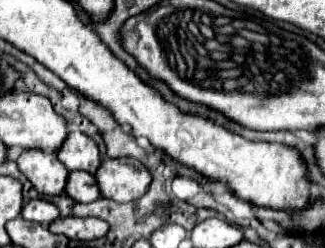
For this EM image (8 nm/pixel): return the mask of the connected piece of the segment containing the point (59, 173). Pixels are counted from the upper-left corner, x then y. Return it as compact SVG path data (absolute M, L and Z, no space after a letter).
M42 149L24 151L18 157L18 169L42 195L62 195L66 189L66 175L70 173L54 151Z

